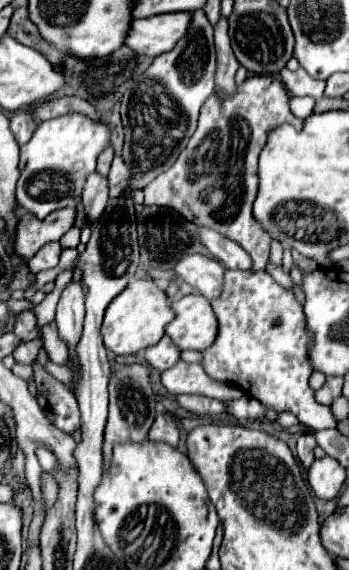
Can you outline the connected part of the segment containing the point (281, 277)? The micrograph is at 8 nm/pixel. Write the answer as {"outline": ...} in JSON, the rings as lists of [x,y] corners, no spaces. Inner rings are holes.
{"outline":[[[268,261],[265,269],[272,277],[279,283],[280,285],[283,285],[284,287],[293,287],[293,281],[289,274],[286,274],[282,267],[278,267],[276,265],[271,265],[271,262]]]}

